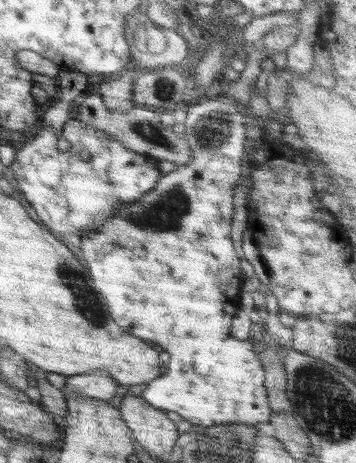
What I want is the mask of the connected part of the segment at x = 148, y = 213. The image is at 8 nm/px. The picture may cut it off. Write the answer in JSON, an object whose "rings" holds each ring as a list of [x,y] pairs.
{"rings":[[[226,93],[188,105],[183,124],[185,138],[192,150],[191,160],[161,175],[152,191],[144,193],[140,201],[118,206],[100,227],[84,234],[80,242],[82,257],[88,261],[94,287],[106,297],[112,319],[122,327],[122,331],[134,337],[152,337],[144,341],[156,341],[170,354],[165,371],[158,379],[146,384],[141,396],[156,409],[175,411],[193,426],[257,425],[268,423],[272,414],[258,349],[248,340],[238,340],[230,335],[232,320],[240,312],[238,291],[244,283],[230,225],[232,190],[242,179],[249,150],[243,124],[246,115],[244,107]]]}

